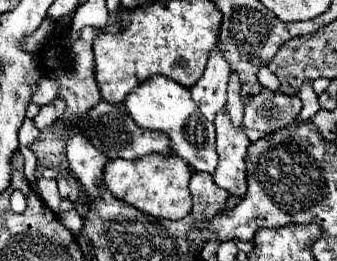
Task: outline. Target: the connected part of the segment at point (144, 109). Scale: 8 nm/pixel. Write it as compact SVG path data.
M152 76L138 84L124 100L124 108L132 120L146 130L162 130L170 136L170 148L176 156L184 158L198 172L212 174L218 160L214 150L214 124L210 124L202 112L198 112L194 100L190 98L190 90L180 86L178 82L166 76Z

